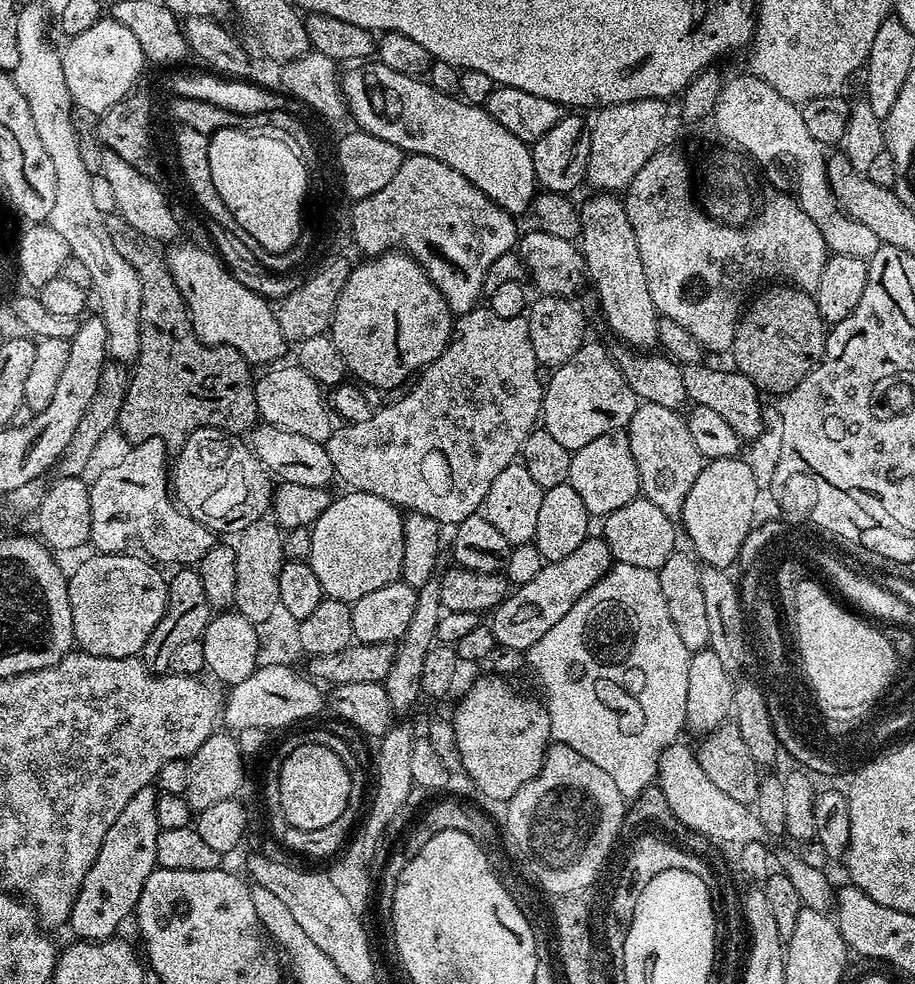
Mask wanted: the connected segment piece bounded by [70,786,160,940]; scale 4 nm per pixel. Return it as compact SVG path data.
M152 786L138 790L138 794L126 802L126 810L118 814L114 826L106 830L102 850L82 882L70 917L70 928L77 932L80 940L111 940L119 933L116 931L123 926L124 919L135 913L142 886L146 886L146 878L158 867L157 795L157 789Z

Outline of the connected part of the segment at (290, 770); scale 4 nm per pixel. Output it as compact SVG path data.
M300 745L289 756L279 762L280 773L275 777L278 782L278 794L282 798L282 814L287 827L298 830L317 830L335 822L346 810L350 797L351 774L349 765L344 765L345 757L339 752L320 745Z

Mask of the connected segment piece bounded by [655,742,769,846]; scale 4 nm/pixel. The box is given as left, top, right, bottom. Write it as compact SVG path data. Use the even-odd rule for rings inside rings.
M684 742L666 746L658 762L655 783L662 790L662 794L666 794L666 802L670 802L674 818L678 818L678 822L704 836L709 842L716 843L717 840L720 844L739 846L769 839L766 826L758 822L755 811L751 807L734 802L730 794L718 790L718 786L710 782L706 770L702 770L699 755L693 749L691 752Z

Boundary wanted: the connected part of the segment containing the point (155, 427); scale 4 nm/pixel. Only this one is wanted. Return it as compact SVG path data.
M119 214L105 215L104 221L110 230L110 238L118 254L134 266L144 285L142 298L142 318L140 319L140 354L134 361L134 371L130 376L128 392L121 408L119 430L132 446L146 442L155 436L187 437L196 428L222 428L233 434L244 434L257 423L256 415L256 380L244 355L233 348L222 348L202 343L192 329L192 315L174 278L168 269L165 253L159 252L157 245L147 240L134 226L130 226Z

